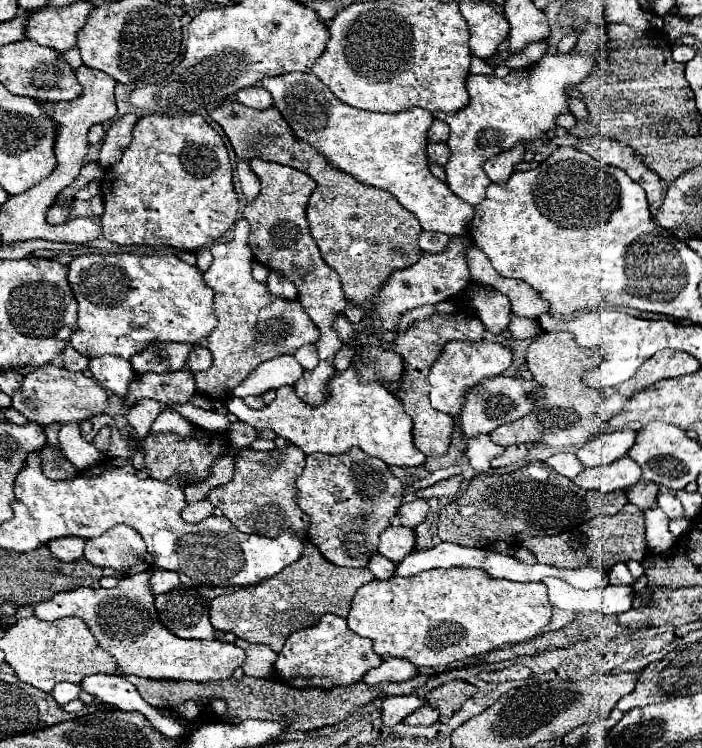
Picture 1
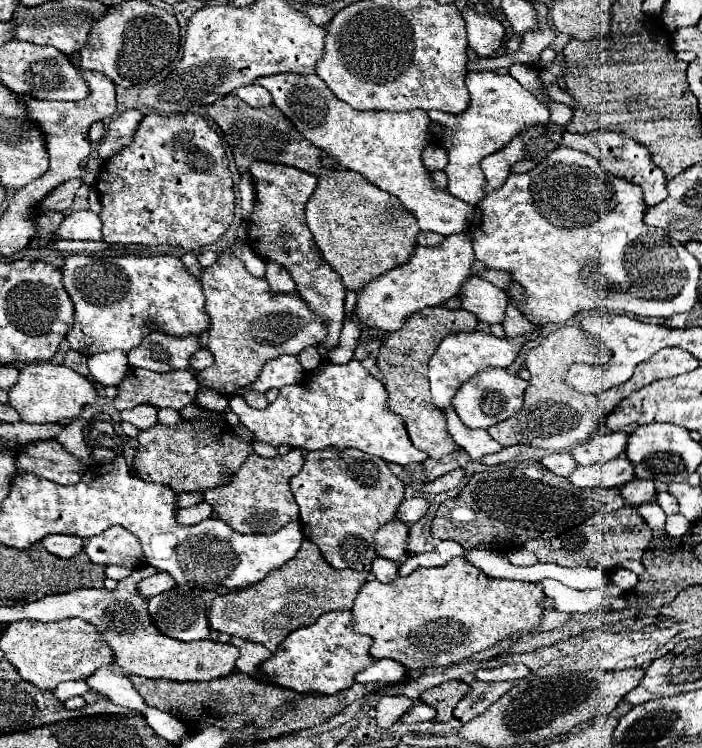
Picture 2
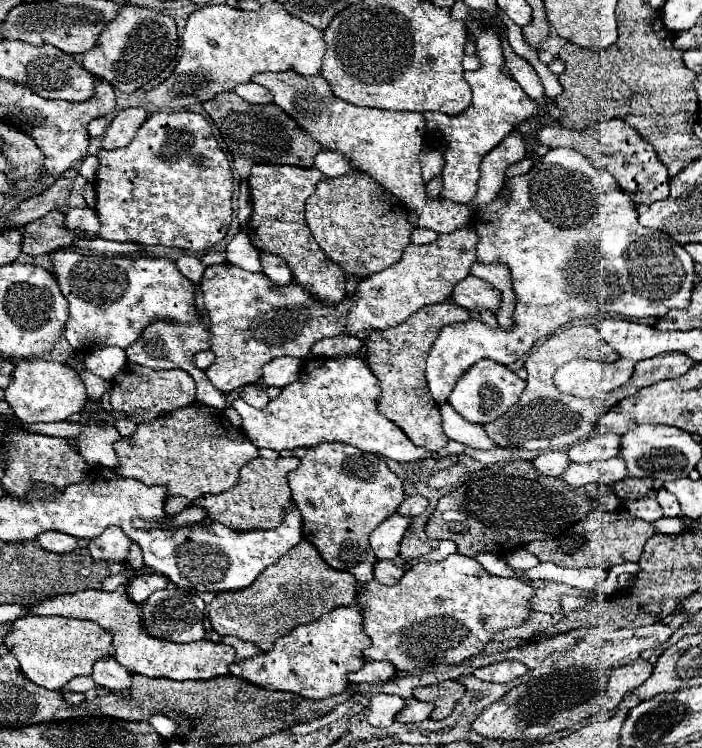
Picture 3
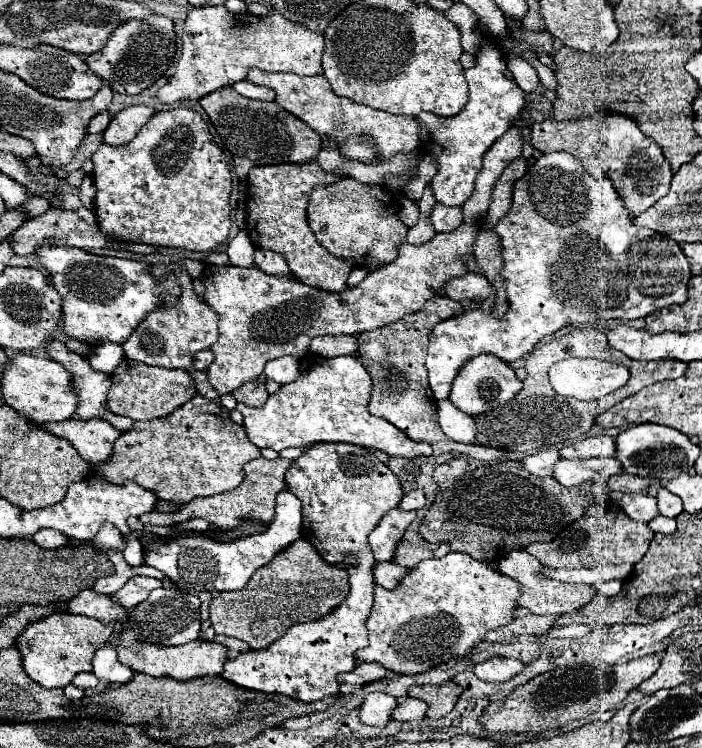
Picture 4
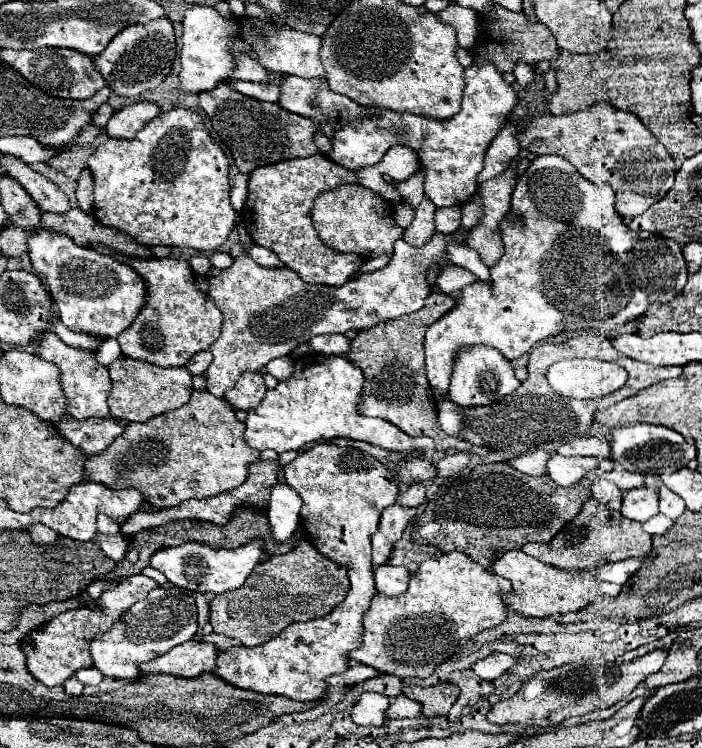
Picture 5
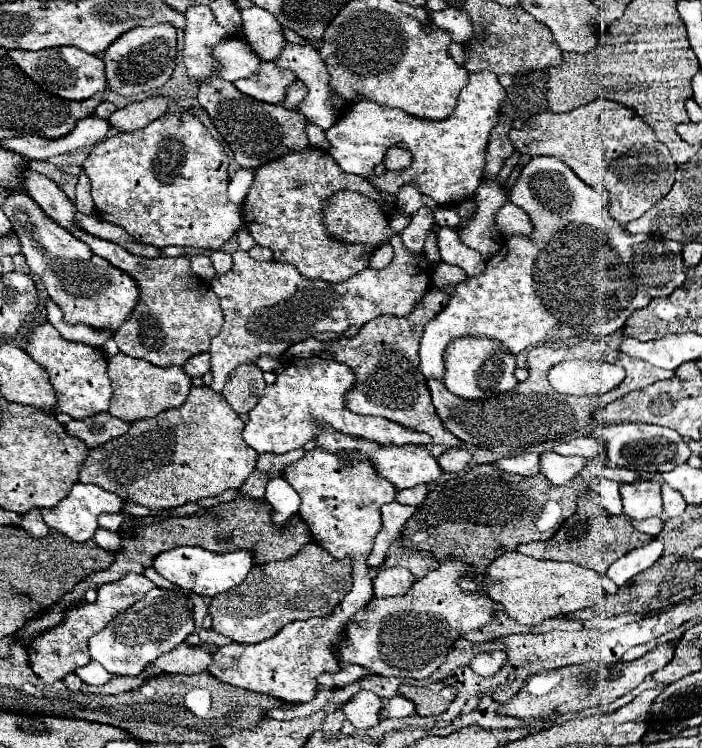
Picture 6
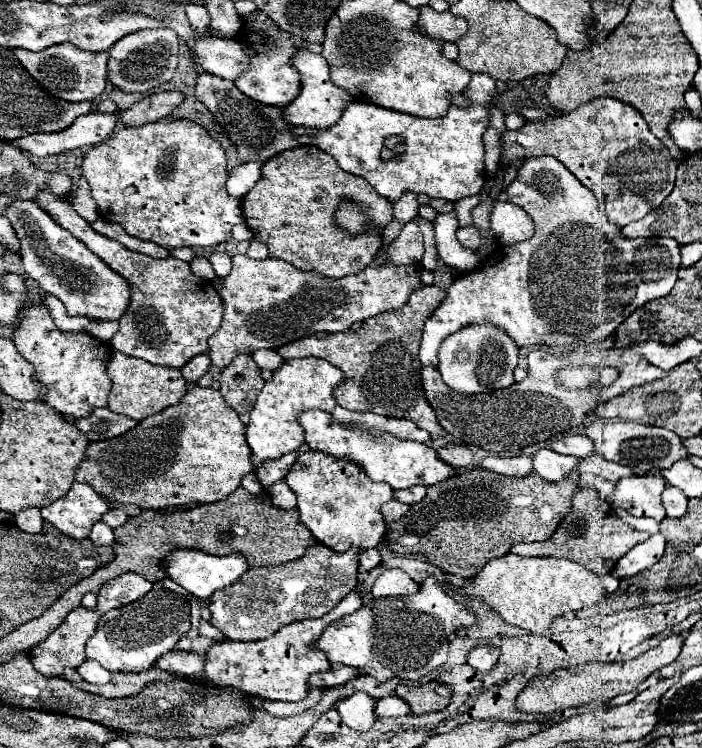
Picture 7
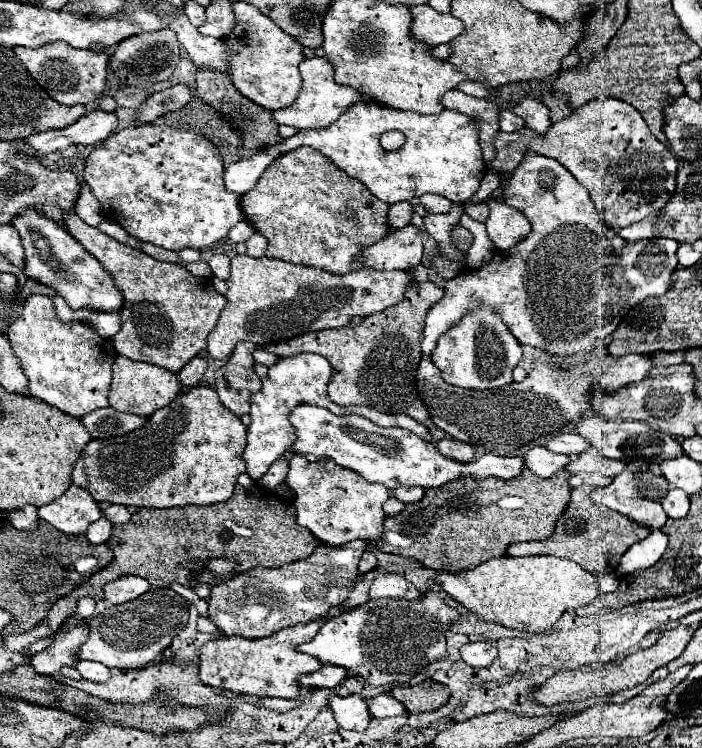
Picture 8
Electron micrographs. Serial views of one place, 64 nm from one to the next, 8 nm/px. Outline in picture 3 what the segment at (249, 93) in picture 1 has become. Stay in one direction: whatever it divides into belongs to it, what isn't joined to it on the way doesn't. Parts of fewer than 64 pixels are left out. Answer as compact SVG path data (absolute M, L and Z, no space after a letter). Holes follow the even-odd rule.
M254 82L240 84L240 86L234 88L234 92L236 92L240 98L244 98L246 102L250 102L250 104L268 104L268 102L272 102L270 90L266 90L266 88L260 86L260 84L254 84Z

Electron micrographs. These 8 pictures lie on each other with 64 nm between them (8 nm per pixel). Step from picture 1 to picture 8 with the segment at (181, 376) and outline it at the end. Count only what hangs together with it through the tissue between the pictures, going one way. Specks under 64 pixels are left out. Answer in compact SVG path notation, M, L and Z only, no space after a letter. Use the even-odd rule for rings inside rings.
M116 356L112 364L112 386L108 392L108 400L110 400L110 406L118 412L152 416L156 410L168 406L180 392L182 392L182 384L176 372L164 370L148 362L136 362L126 356Z

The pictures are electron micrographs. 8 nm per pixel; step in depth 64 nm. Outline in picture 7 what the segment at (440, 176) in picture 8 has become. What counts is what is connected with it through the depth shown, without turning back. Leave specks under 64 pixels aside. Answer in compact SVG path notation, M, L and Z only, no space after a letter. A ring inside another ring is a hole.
M472 74L472 80L464 90L468 106L452 106L442 118L414 118L404 112L380 108L372 102L354 100L332 128L318 130L314 140L310 136L298 136L298 142L314 144L328 152L342 170L362 176L380 196L392 202L398 200L406 190L456 202L466 196L476 196L472 192L478 192L478 182L480 190L486 182L482 136L490 124L490 112L486 106L492 106L494 94L496 80L492 76ZM388 136L400 136L404 140L404 152L398 154L398 158L382 160L382 148ZM248 162L248 164L240 164L230 172L230 178L226 182L226 190L230 196L242 200L246 196L246 192L258 182L260 178L260 168L262 164L256 162Z

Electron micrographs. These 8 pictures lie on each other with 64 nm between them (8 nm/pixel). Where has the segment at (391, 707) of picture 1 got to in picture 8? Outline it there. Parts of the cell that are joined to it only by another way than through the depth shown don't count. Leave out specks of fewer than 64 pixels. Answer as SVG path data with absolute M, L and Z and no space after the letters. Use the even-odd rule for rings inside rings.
M350 694L346 698L330 696L328 708L334 712L336 722L346 730L364 732L364 728L368 728L368 724L370 724L368 702L358 694Z

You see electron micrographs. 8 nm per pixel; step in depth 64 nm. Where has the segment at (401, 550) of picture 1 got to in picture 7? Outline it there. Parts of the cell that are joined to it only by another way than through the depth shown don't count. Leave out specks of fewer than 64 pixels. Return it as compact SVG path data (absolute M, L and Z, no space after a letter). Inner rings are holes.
M390 500L390 502L386 502L386 504L382 506L384 522L386 522L386 524L394 524L394 522L398 522L400 516L404 516L408 510L410 510L408 504L402 504L402 502L398 502L398 500ZM380 548L364 550L364 552L360 554L360 568L368 572L368 570L372 570L372 568L380 566L380 560L382 560L382 556L380 556Z

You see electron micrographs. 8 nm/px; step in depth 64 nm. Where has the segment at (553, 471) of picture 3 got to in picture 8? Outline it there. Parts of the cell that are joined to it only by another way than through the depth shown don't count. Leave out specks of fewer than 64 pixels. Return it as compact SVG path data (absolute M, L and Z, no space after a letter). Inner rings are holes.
M302 404L296 406L290 414L292 426L296 426L296 444L292 450L304 454L308 460L330 458L336 464L350 468L364 476L368 482L380 482L390 490L398 486L422 486L422 488L436 488L460 476L498 476L498 478L516 478L524 472L522 458L502 458L494 454L484 454L474 462L460 464L456 460L444 458L434 444L412 436L400 428L380 428L366 418L360 416L336 416L326 408Z

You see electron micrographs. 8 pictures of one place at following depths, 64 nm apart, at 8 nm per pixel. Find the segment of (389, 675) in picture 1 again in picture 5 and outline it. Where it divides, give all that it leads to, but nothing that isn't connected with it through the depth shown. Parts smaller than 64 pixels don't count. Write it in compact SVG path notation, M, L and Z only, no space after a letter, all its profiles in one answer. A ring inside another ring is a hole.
M354 662L354 664L350 664L350 668L348 668L346 672L328 678L328 684L330 684L332 688L334 688L334 686L340 686L340 684L354 686L354 684L360 684L360 682L364 682L364 680L368 680L368 678L376 678L376 676L380 676L380 672L378 672L376 668Z

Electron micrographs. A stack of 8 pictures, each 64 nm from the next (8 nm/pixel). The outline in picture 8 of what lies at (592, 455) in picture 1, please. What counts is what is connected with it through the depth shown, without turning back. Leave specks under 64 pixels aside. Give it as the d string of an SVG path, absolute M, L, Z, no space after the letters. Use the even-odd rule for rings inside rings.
M560 434L548 440L544 446L556 454L568 454L568 456L578 456L590 448L588 440L584 440L580 434Z

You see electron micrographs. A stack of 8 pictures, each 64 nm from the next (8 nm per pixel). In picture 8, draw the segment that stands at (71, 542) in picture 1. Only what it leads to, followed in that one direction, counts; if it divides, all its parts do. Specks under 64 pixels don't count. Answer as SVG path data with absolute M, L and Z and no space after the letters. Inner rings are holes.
M24 506L14 512L6 512L8 522L18 530L34 530L38 528L38 508L36 506Z

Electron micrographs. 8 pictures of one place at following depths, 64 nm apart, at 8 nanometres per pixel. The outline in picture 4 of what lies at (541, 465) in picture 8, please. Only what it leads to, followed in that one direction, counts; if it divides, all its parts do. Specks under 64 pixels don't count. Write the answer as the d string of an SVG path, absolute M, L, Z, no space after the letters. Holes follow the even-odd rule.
M592 458L592 460L560 460L554 478L564 486L578 486L590 480L608 482L608 478L622 474L618 458Z

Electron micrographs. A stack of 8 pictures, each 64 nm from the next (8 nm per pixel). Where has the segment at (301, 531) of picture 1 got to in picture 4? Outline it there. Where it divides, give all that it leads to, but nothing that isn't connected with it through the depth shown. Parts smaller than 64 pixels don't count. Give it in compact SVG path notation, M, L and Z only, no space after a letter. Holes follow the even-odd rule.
M256 458L248 464L244 464L244 482L230 490L230 492L222 492L216 496L206 496L206 498L196 498L188 504L182 504L176 512L172 514L160 514L160 512L152 512L152 514L144 514L140 520L144 524L152 524L152 526L170 526L170 524L178 524L178 522L186 522L190 518L204 518L208 520L212 526L220 528L220 530L232 530L238 528L238 524L242 524L244 520L250 522L258 522L268 526L274 520L274 508L276 508L276 496L286 490L286 480L284 474L286 470L294 464L294 460L284 460L284 458L276 458L276 460L266 460L266 458Z

